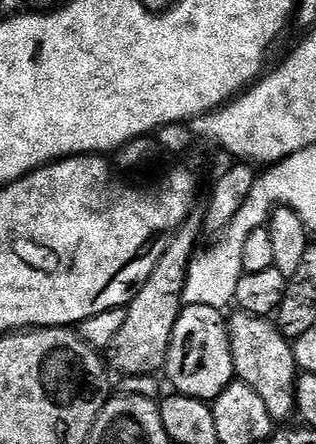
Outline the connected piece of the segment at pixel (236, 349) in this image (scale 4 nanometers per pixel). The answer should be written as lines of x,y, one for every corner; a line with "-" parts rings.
239,311
233,314
233,317
227,318
226,324
236,377
246,383
246,387
254,387
254,392
262,398
262,403
266,403
266,411
270,411
273,422
280,423
296,413
298,370
292,341
283,337
269,318

